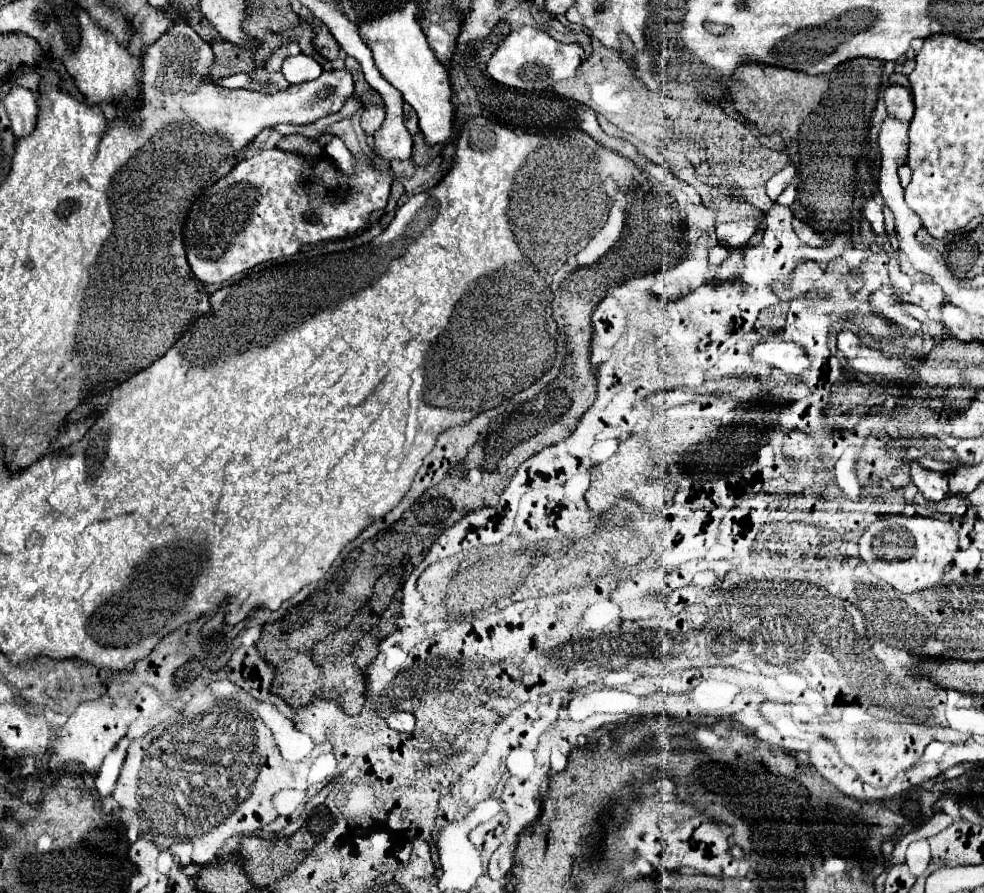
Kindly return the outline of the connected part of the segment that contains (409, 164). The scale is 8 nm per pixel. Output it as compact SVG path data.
M394 160L394 162L392 162L392 170L394 170L394 174L400 176L400 178L412 178L414 172L416 172L412 160L406 160L406 162L398 162L398 160Z

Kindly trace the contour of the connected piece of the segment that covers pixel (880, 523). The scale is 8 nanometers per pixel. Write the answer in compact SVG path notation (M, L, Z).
M884 514L880 520L876 520L860 538L860 558L868 564L872 574L886 584L894 586L900 592L916 592L934 586L944 566L954 560L954 552L958 550L958 532L948 520L938 520L932 516L904 516L904 514Z

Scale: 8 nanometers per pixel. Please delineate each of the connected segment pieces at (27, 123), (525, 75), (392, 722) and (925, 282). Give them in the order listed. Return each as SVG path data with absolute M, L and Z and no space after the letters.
M18 84L12 86L10 92L2 98L2 106L6 108L16 138L28 136L34 130L38 104L36 104L36 94L32 90Z
M520 26L518 30L510 32L496 48L492 58L488 60L488 74L510 88L518 90L546 90L552 84L570 78L576 74L582 62L582 46L580 44L564 44L554 40L540 28L534 26Z
M392 712L388 718L386 718L388 726L396 732L412 732L414 730L414 716L410 712Z
M922 278L922 280L916 280L912 290L902 294L904 300L908 300L908 304L916 304L916 306L922 306L926 312L934 312L938 310L946 296L944 292L940 290L940 286L936 286L936 282L928 280L928 278Z

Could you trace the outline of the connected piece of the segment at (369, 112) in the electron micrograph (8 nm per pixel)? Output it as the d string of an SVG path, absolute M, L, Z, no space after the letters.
M370 104L370 106L366 106L366 110L364 110L364 114L362 114L362 130L366 132L366 134L374 134L378 128L380 128L380 124L384 122L384 106L382 104Z

